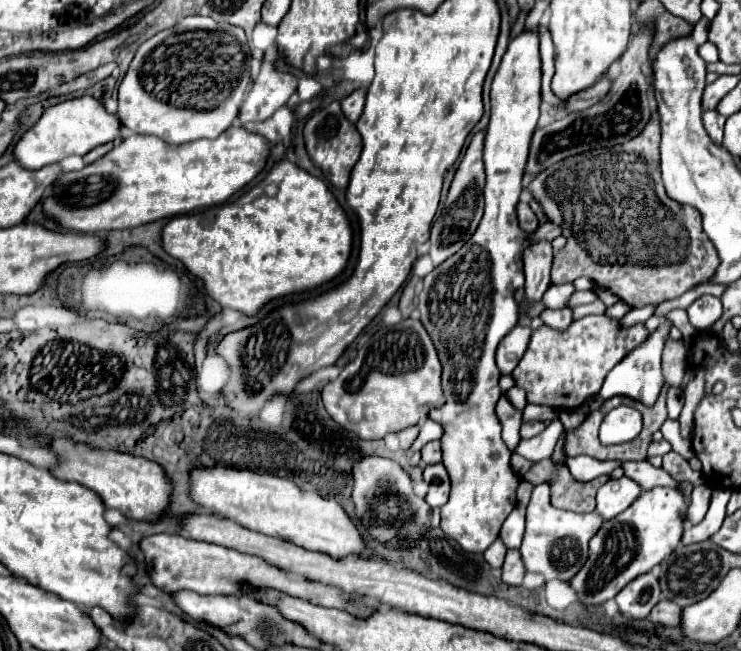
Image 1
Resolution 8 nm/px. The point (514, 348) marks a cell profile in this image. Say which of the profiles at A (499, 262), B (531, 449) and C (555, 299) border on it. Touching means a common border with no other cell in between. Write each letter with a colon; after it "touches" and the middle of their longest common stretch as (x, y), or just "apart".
A: touches (497, 348)
B: apart
C: apart

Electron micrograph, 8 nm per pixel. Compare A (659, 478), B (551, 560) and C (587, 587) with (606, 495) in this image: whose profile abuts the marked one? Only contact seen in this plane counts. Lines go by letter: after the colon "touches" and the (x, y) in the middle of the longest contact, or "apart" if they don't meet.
A: touches (634, 481)
B: touches (600, 514)
C: touches (625, 508)

